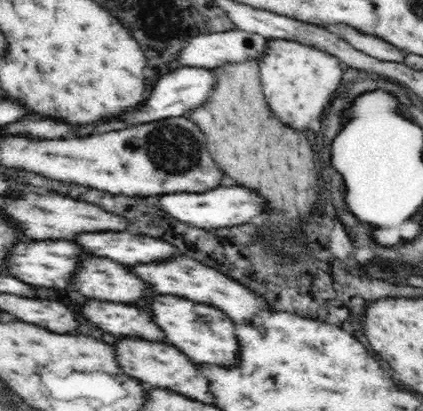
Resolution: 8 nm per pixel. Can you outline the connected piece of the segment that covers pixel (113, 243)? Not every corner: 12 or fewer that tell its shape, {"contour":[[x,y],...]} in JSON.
{"contour":[[87,233],[75,243],[125,267],[170,260],[178,250],[159,239]]}

